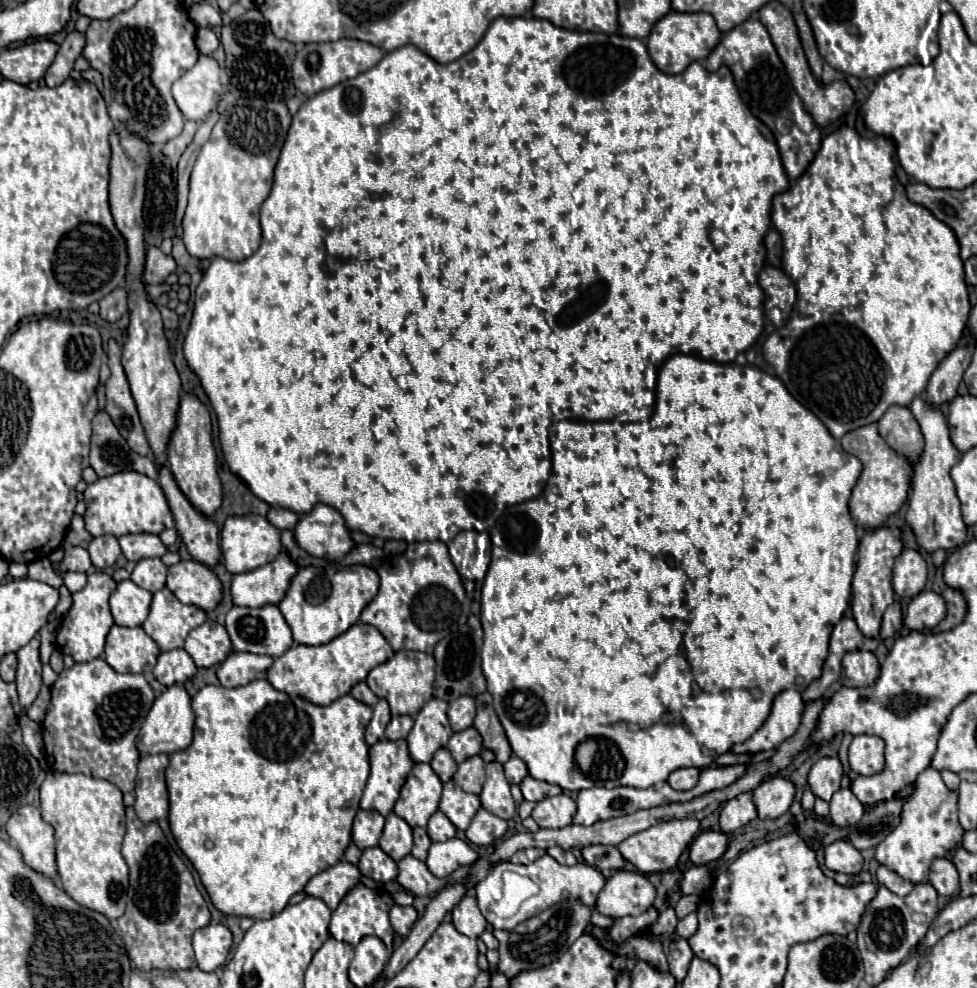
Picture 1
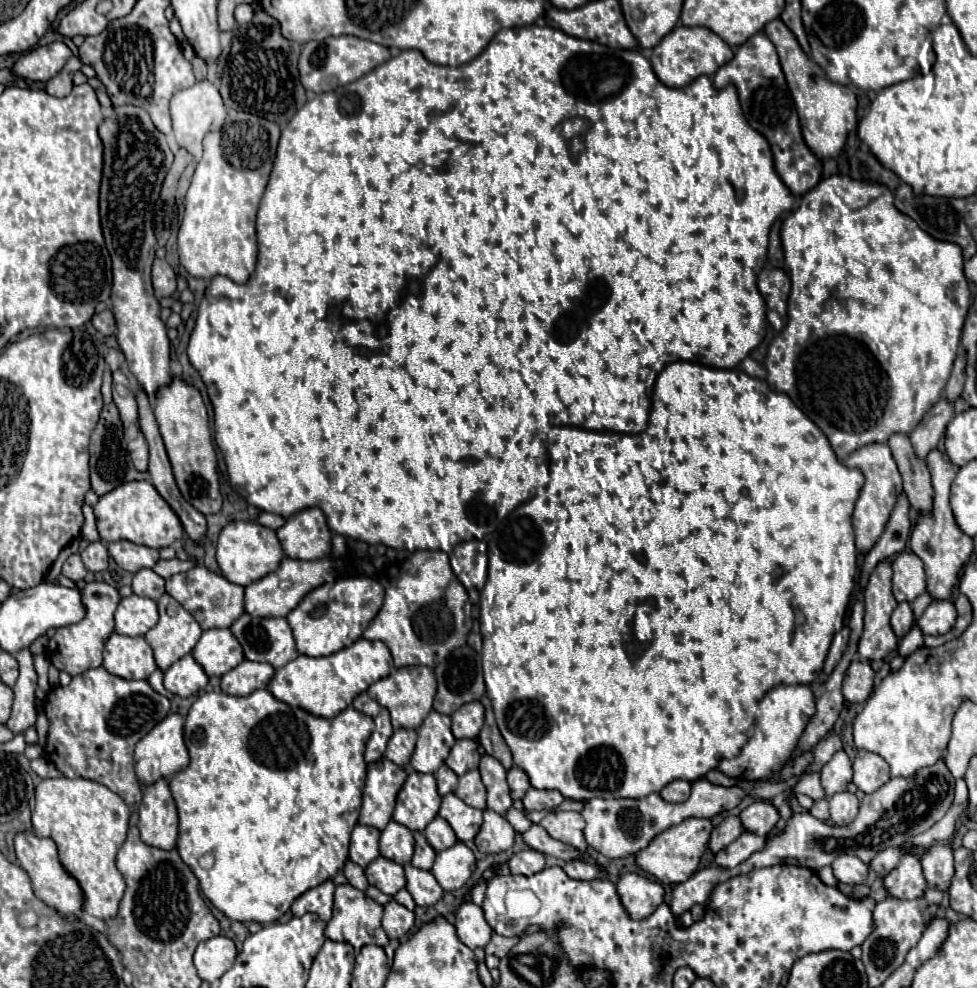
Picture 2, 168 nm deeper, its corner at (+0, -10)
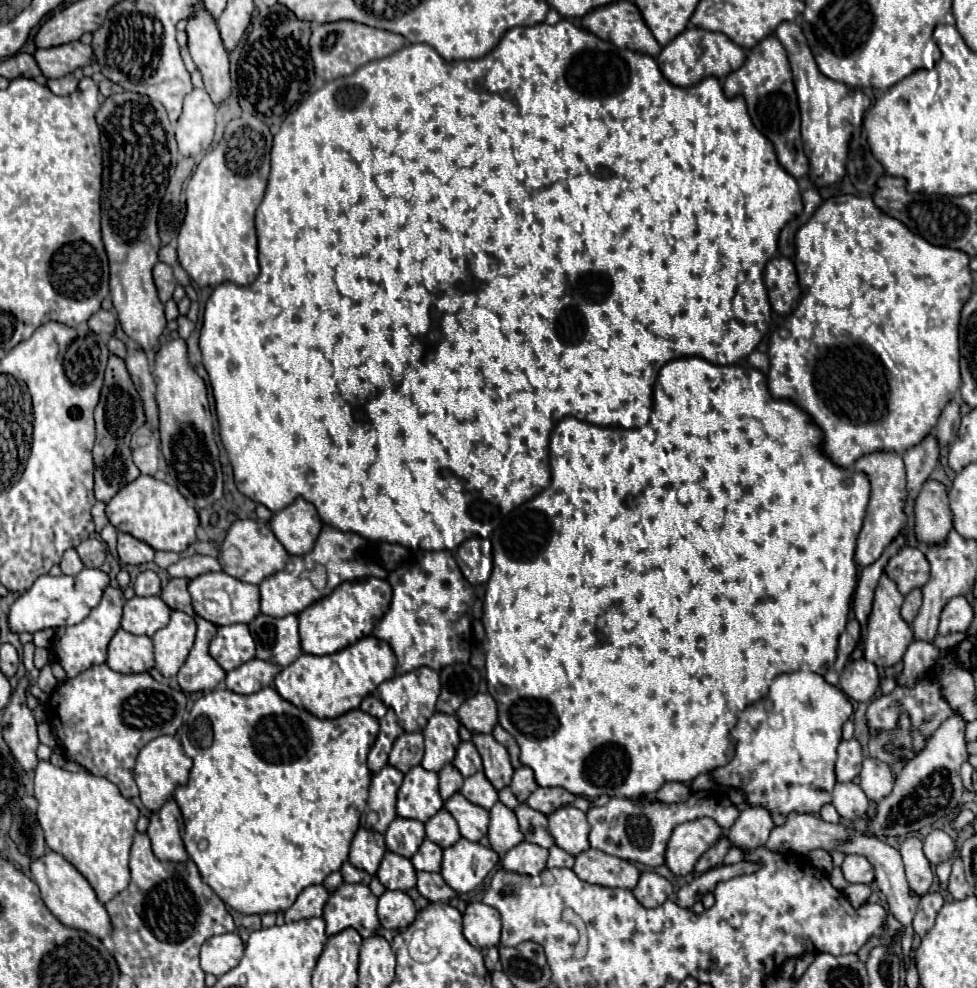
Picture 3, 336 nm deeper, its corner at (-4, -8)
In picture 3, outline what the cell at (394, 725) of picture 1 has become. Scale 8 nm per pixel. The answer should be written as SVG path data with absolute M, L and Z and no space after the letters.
M404 732L396 738L396 744L390 752L390 764L400 772L408 772L412 766L418 766L424 756L424 736L422 732Z

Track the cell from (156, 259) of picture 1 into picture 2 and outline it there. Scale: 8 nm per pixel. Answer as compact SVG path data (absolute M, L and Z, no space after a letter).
M158 258L154 260L152 284L154 284L156 298L166 298L176 292L176 274L166 260L158 260Z

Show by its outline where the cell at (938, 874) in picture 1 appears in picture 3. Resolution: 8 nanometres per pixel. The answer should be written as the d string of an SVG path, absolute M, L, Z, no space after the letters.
M942 830L930 832L926 836L926 840L924 840L924 856L930 860L932 866L938 866L944 860L950 860L954 850L956 850L954 840L946 832L942 832Z

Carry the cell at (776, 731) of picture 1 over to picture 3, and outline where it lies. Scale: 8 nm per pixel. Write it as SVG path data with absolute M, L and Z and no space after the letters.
M814 672L780 674L772 682L768 696L740 714L732 762L710 774L720 784L740 788L750 804L768 808L774 824L784 824L792 810L818 814L832 798L836 748L842 740L842 724L850 714L850 700L822 676Z

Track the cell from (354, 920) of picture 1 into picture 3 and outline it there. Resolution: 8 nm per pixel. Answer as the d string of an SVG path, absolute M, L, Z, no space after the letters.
M344 882L324 906L326 934L332 936L344 928L356 928L362 938L374 936L380 928L376 904L378 898L368 886Z

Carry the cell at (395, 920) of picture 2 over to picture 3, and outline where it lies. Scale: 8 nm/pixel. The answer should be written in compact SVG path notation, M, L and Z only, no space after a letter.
M386 890L378 900L378 918L386 930L404 930L416 918L414 902L406 892Z

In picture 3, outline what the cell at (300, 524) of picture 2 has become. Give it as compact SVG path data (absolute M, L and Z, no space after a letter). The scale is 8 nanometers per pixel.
M298 498L272 516L270 528L290 554L304 556L314 548L322 530L322 520L314 504Z

